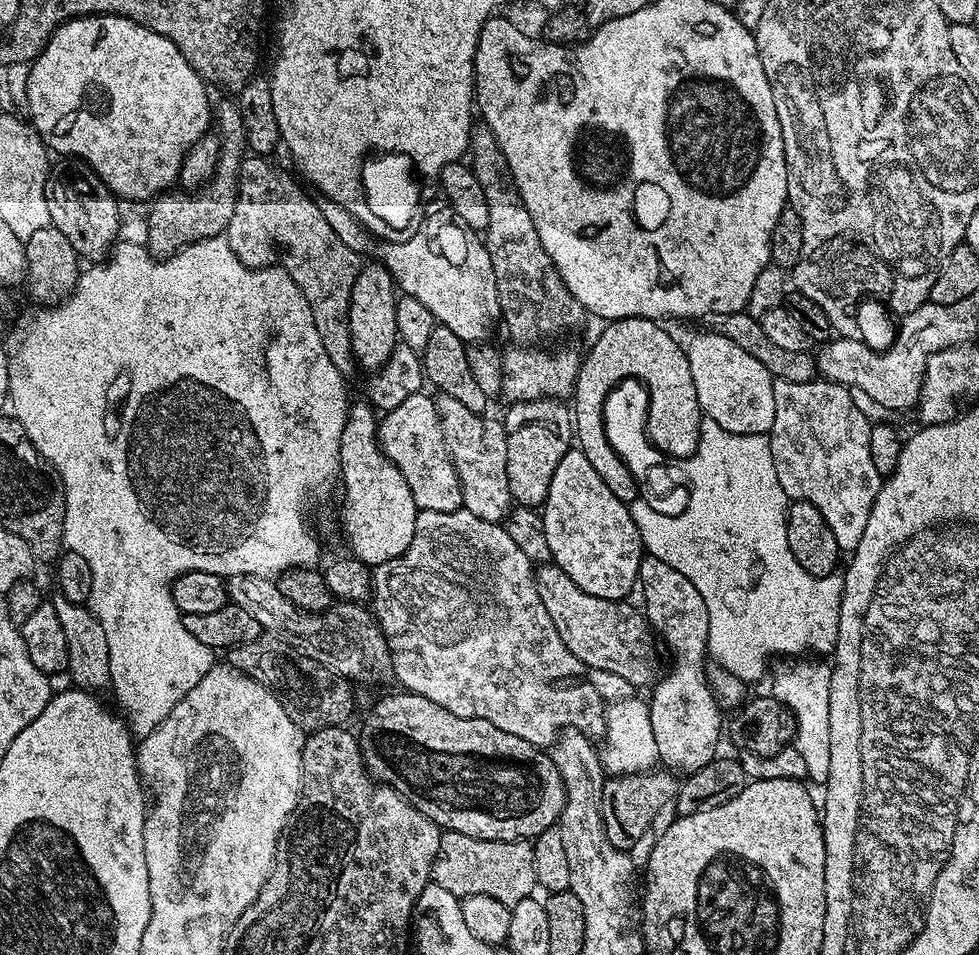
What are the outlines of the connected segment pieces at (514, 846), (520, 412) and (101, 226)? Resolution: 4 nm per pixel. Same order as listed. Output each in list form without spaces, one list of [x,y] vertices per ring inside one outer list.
[[[441,831],[438,854],[432,863],[431,883],[442,886],[442,890],[450,890],[458,898],[472,894],[490,894],[490,898],[498,898],[498,902],[509,906],[529,899],[538,885],[534,874],[534,850],[526,840],[483,840],[482,838],[466,838],[466,834]]]
[[[523,400],[507,410],[502,416],[505,425],[524,424],[508,432],[506,478],[510,482],[510,494],[519,507],[539,509],[548,497],[550,478],[554,478],[558,462],[562,462],[573,443],[573,413],[567,403],[559,400]]]
[[[60,158],[51,165],[48,175],[47,194],[49,202],[49,218],[51,227],[62,230],[66,238],[70,238],[70,246],[74,246],[76,255],[88,262],[103,262],[117,247],[116,235],[120,232],[120,208],[117,197],[98,178],[98,174],[85,160],[75,158]]]

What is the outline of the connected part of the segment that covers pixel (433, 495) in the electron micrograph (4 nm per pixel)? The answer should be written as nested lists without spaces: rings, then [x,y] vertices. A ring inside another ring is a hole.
[[[423,391],[410,394],[402,406],[383,413],[378,420],[380,448],[386,458],[406,478],[410,494],[421,512],[457,512],[464,507],[462,486],[454,470],[454,462],[442,438],[442,422],[438,418],[436,401]]]

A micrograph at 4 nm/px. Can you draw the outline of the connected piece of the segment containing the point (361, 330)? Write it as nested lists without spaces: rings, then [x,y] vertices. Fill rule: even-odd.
[[[368,262],[363,265],[354,282],[348,307],[348,329],[352,343],[352,358],[357,365],[365,368],[365,373],[372,374],[383,368],[392,352],[398,347],[394,310],[398,299],[398,289],[391,274],[382,263]]]

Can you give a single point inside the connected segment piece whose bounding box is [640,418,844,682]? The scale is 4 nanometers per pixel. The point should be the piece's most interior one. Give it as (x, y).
(733, 545)

